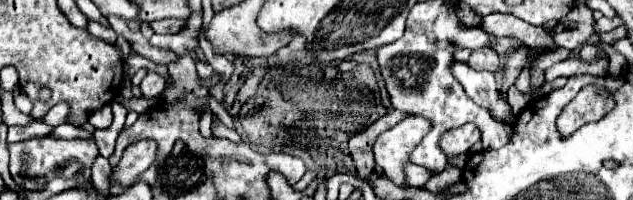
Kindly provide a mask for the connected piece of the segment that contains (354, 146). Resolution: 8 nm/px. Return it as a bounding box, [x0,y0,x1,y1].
[348,109,408,179]

